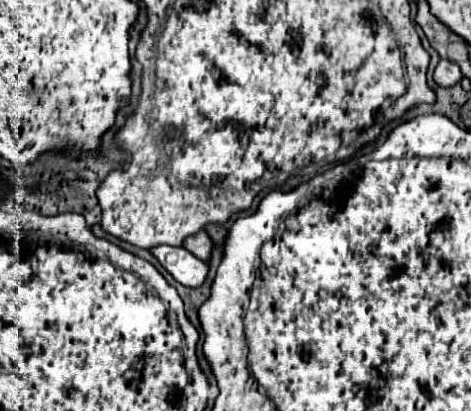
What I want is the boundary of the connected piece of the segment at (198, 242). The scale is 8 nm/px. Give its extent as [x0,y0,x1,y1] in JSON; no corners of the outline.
[182,230,212,262]

